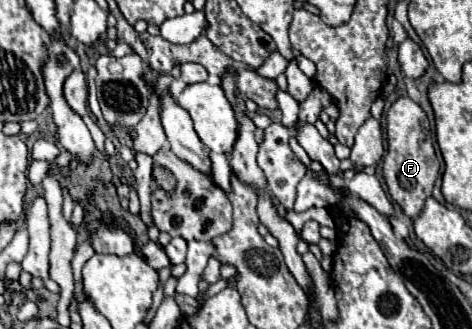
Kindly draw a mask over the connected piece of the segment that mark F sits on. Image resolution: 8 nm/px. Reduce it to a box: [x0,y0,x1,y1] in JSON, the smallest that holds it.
[382,96,438,218]

